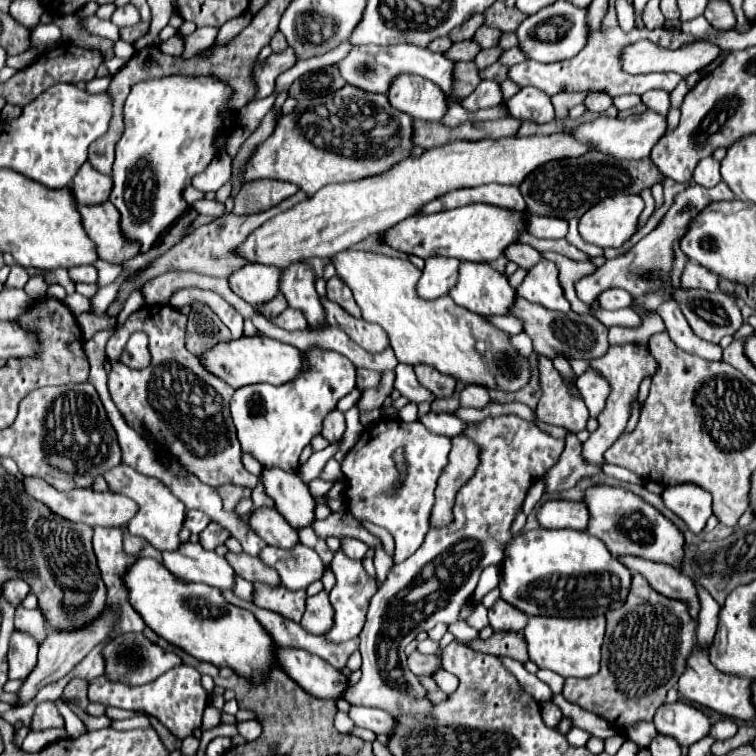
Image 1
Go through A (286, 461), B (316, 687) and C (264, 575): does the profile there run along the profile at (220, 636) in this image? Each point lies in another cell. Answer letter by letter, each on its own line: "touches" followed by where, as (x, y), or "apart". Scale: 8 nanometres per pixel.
A: apart
B: touches (278, 658)
C: apart

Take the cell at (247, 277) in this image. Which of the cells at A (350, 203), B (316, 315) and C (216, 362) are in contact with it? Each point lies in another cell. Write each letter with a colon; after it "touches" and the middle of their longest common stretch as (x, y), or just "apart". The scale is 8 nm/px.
A: touches (266, 264)
B: touches (281, 280)
C: apart

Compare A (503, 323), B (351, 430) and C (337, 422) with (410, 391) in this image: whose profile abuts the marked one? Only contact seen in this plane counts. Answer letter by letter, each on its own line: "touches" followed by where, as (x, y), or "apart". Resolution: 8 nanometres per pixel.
A: apart
B: apart
C: apart

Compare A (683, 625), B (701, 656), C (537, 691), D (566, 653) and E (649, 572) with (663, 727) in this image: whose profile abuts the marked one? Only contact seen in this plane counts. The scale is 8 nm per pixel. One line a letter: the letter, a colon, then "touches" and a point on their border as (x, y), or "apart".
A: touches (656, 710)
B: touches (685, 700)
C: apart
D: apart
E: apart

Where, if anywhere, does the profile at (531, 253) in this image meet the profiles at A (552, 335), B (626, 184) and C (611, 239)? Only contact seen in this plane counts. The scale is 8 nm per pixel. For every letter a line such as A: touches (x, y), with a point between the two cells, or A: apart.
A: apart
B: apart
C: apart

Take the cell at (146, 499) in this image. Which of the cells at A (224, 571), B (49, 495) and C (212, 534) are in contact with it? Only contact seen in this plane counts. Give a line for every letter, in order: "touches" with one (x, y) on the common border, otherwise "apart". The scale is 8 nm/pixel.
A: touches (171, 549)
B: touches (130, 499)
C: apart

